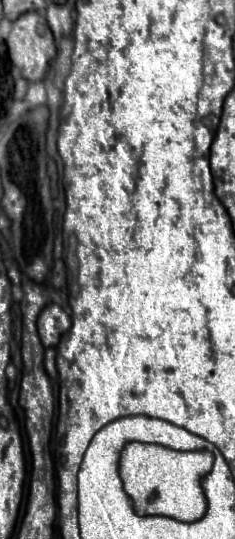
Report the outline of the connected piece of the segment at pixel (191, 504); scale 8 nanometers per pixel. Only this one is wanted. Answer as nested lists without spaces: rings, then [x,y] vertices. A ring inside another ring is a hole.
[[[128,444],[120,456],[124,490],[134,500],[138,514],[164,514],[194,522],[202,514],[200,478],[206,470],[208,452],[176,452],[158,444]]]

